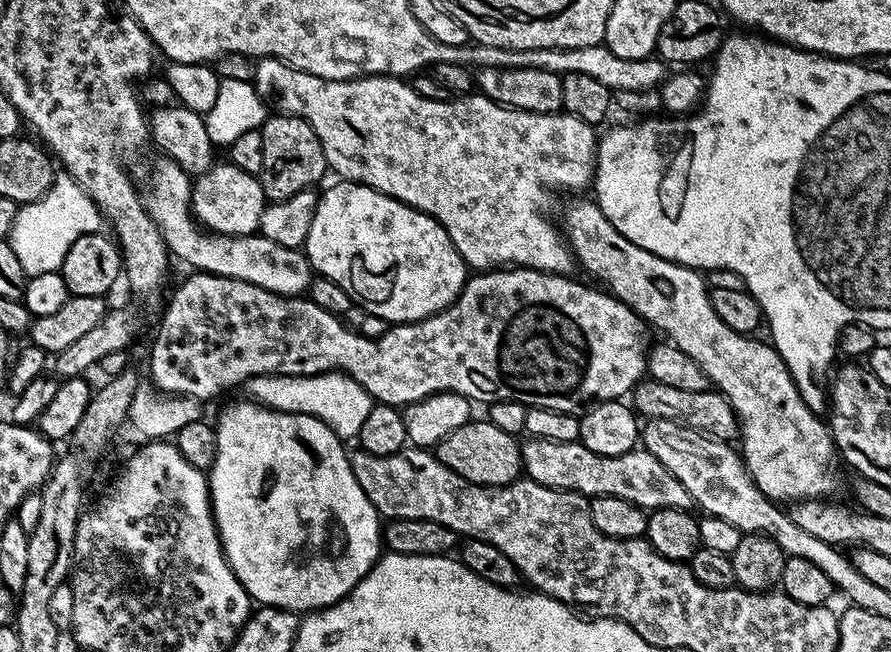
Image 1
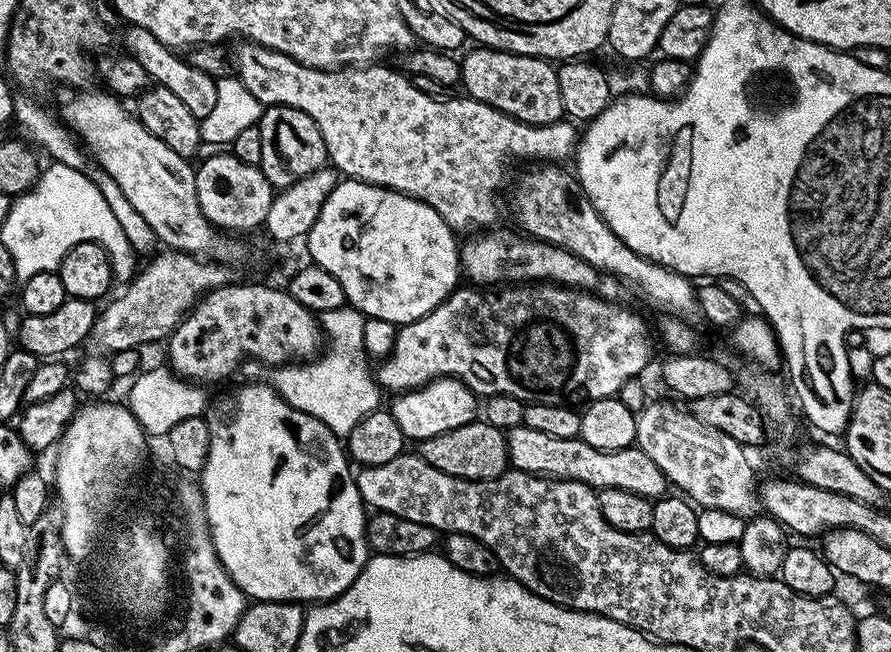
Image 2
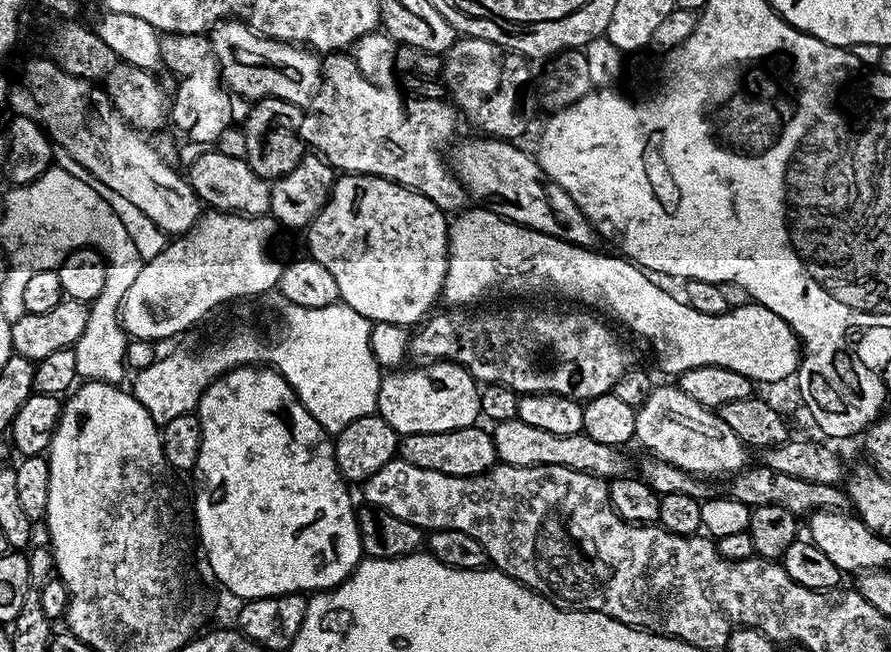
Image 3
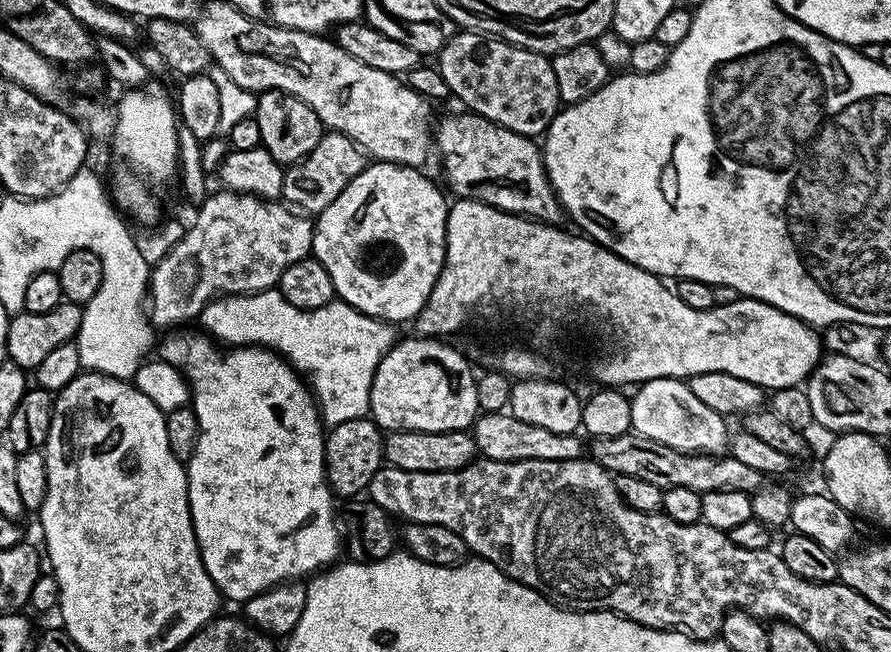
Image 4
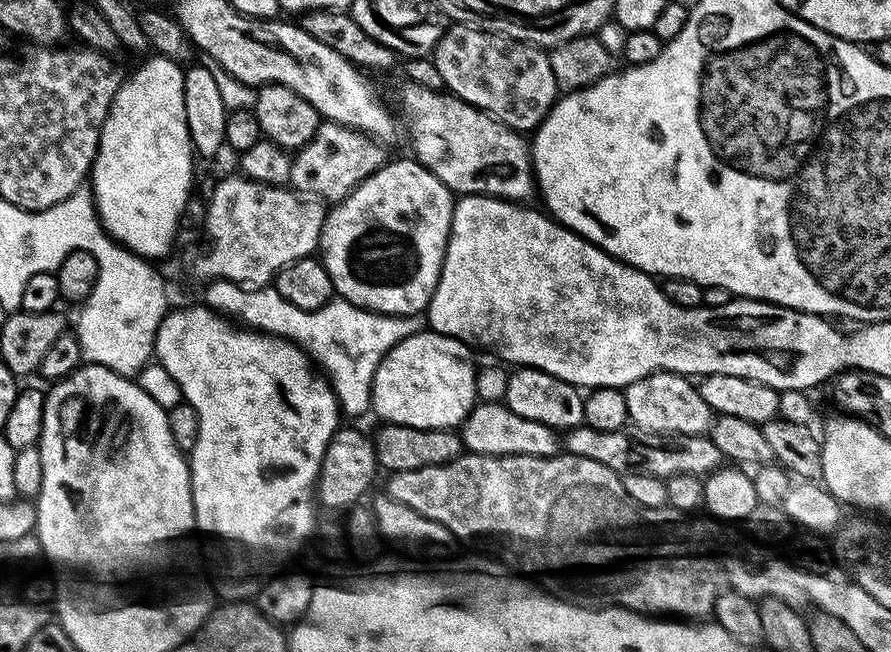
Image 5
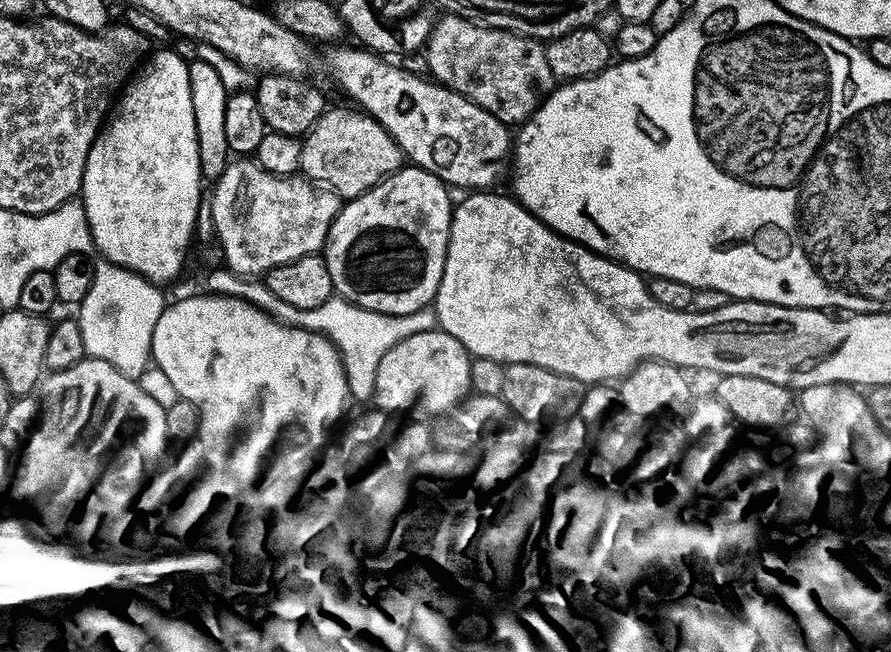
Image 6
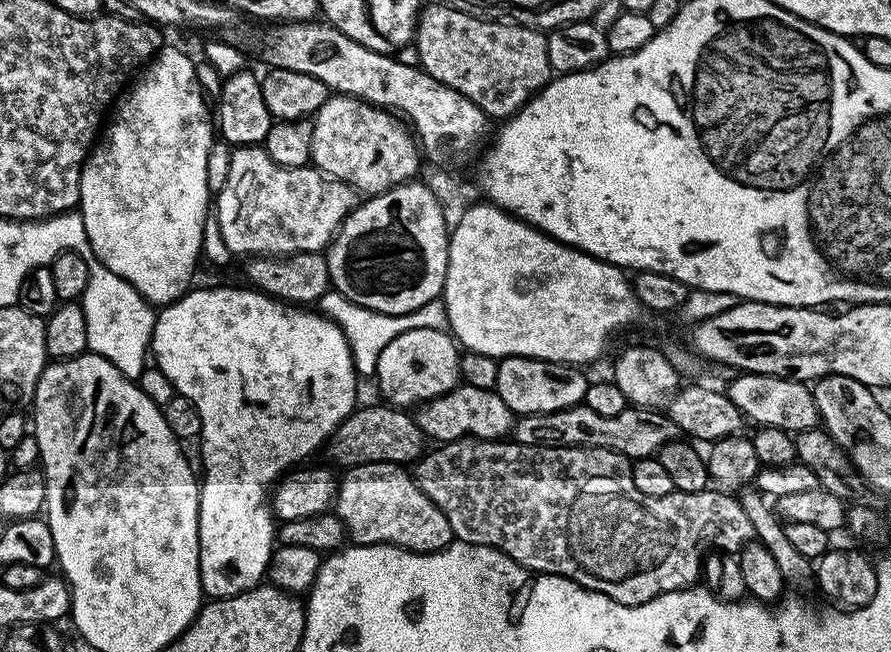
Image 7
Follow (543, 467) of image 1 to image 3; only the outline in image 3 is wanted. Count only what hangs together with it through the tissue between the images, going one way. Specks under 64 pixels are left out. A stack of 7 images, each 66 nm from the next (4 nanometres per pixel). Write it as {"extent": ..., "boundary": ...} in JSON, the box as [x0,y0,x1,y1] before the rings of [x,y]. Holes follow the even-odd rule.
{"extent":[491,420,625,478],"boundary":[[[507,420],[496,424],[491,429],[492,441],[496,447],[497,461],[510,466],[566,466],[579,472],[586,472],[590,476],[611,478],[625,475],[624,460],[617,447],[602,442],[594,442],[594,438],[578,434],[550,434],[550,430],[538,430],[538,426],[526,426],[521,420]]]}

